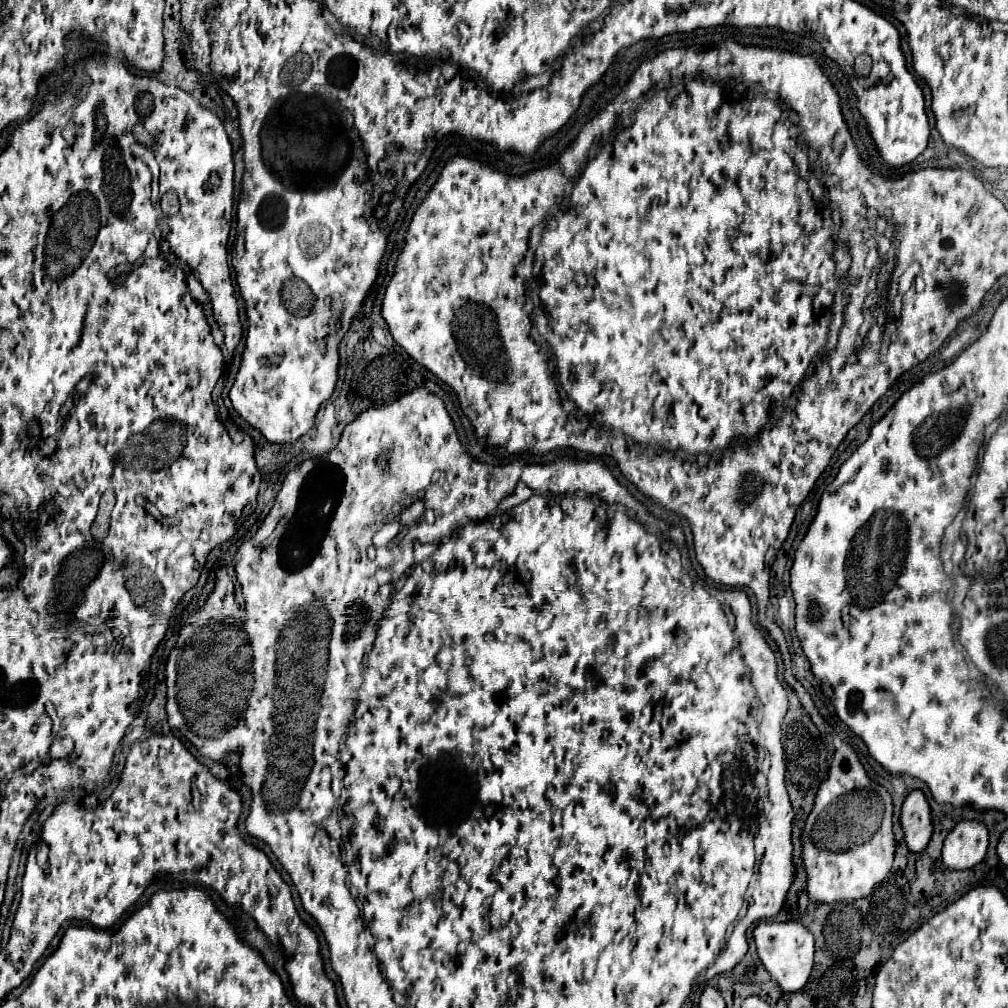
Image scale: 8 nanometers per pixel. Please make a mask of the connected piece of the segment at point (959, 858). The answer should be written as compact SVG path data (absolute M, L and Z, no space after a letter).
M979 821L957 823L943 843L941 861L951 871L971 869L985 857L987 845L989 845L989 833L983 823Z

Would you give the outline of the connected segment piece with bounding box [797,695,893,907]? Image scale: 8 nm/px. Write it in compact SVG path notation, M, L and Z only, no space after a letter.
M797 695L803 709L809 713L809 717L813 719L813 723L819 727L821 731L821 739L825 743L827 749L827 759L831 759L827 777L821 781L815 801L813 801L813 809L807 815L803 829L801 829L801 863L807 875L807 885L805 885L805 893L811 905L819 907L819 905L835 905L839 901L845 903L853 903L857 899L863 899L871 893L871 889L881 883L887 873L891 871L893 865L893 833L891 833L891 825L893 825L893 805L891 805L891 797L887 795L887 791L879 791L879 787L867 777L863 765L859 763L855 751L843 743L829 727L825 727L819 711L815 709L813 701L809 695Z

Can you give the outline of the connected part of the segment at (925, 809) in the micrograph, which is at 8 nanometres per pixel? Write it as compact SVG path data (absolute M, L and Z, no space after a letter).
M913 791L907 795L901 807L899 823L903 829L903 839L905 839L907 849L911 853L921 853L927 847L931 831L933 831L929 805L921 791Z

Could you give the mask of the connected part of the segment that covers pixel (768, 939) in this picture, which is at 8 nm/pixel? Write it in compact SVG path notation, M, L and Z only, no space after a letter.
M761 921L757 929L753 931L753 941L757 947L757 959L771 975L771 981L775 981L785 993L799 991L811 973L813 965L813 935L797 921L791 923L773 923L773 921Z

